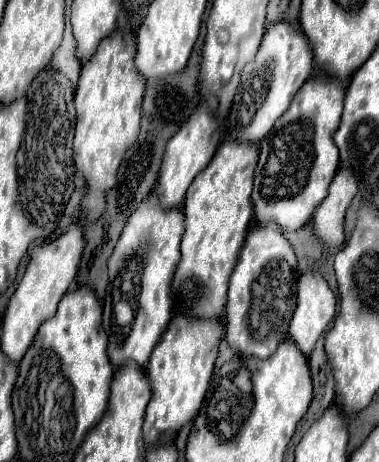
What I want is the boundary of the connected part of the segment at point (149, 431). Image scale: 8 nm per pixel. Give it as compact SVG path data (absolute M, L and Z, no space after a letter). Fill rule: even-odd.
M182 315L170 321L166 333L154 347L150 361L146 365L152 389L152 399L146 407L146 417L144 417L146 445L158 445L162 433L178 433L178 429L182 429L188 421L192 421L198 415L208 391L222 335L224 327L218 321L208 321L208 319L200 321Z

